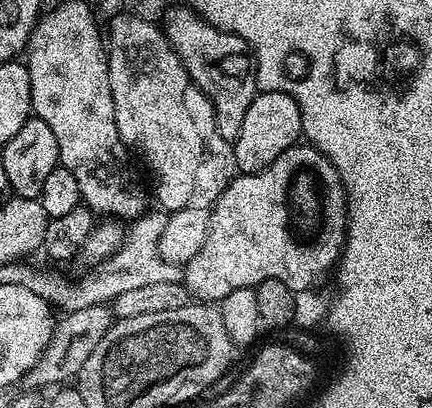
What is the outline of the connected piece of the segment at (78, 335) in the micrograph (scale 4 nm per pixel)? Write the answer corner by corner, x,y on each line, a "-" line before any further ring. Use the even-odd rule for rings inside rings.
108,304
83,307
79,311
64,314
54,324
51,339
43,355
35,363
35,367
31,367
31,371
21,376
20,388
25,391
42,391
41,389
49,388
52,390
54,387
61,387
72,382
80,373
83,363
87,363
87,355
95,351
95,347
99,345
99,339
107,335
114,320
112,308

